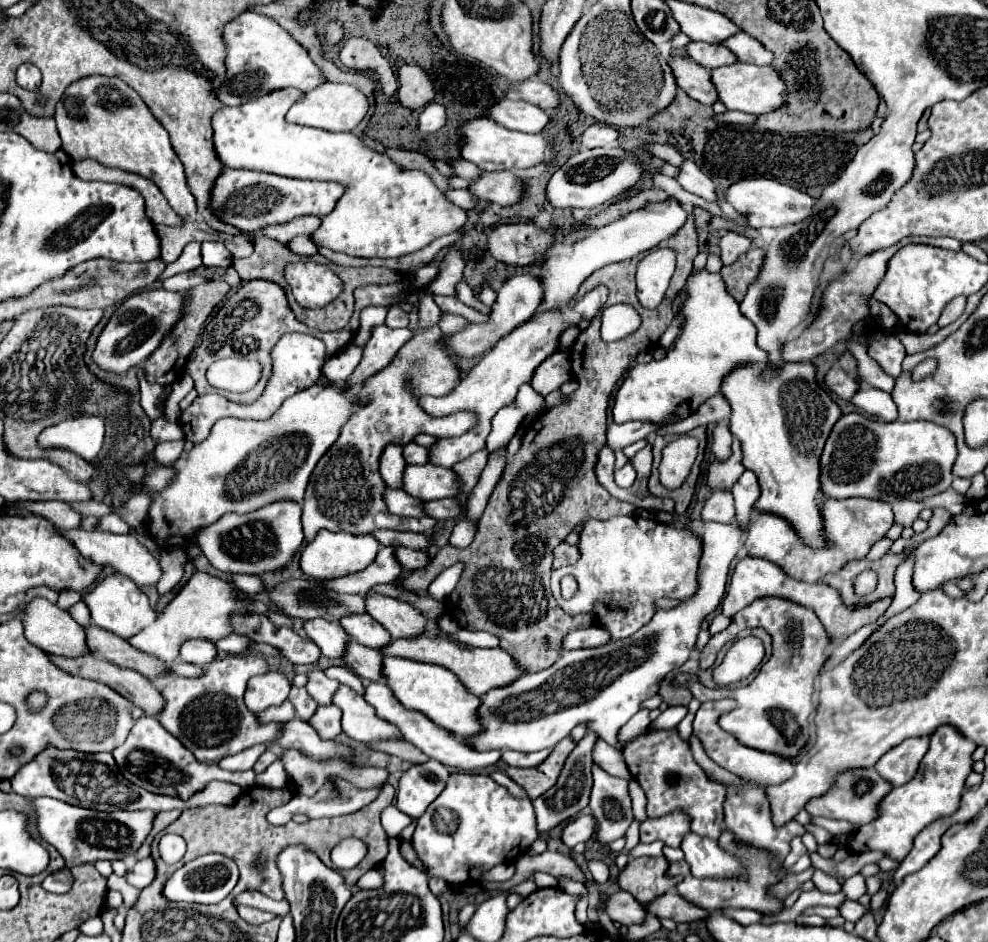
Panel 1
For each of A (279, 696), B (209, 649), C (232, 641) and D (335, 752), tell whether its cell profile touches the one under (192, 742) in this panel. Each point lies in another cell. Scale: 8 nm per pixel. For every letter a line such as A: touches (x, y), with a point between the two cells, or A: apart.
A: touches (246, 689)
B: touches (211, 662)
C: touches (232, 654)
D: touches (278, 735)

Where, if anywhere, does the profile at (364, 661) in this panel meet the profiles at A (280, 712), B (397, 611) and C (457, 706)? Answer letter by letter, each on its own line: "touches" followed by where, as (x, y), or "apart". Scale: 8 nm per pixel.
A: apart
B: apart
C: touches (382, 669)

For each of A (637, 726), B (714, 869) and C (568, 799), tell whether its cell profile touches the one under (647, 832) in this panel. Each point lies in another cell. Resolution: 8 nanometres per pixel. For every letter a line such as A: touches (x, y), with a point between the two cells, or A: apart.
A: apart
B: touches (682, 838)
C: apart

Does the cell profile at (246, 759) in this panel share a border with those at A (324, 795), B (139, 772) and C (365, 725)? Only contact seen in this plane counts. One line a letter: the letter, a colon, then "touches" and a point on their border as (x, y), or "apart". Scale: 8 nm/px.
A: apart
B: touches (232, 770)
C: apart

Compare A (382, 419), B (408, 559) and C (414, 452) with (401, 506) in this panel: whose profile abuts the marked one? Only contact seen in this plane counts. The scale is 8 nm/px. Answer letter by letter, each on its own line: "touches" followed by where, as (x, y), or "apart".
A: touches (394, 513)
B: apart
C: apart

